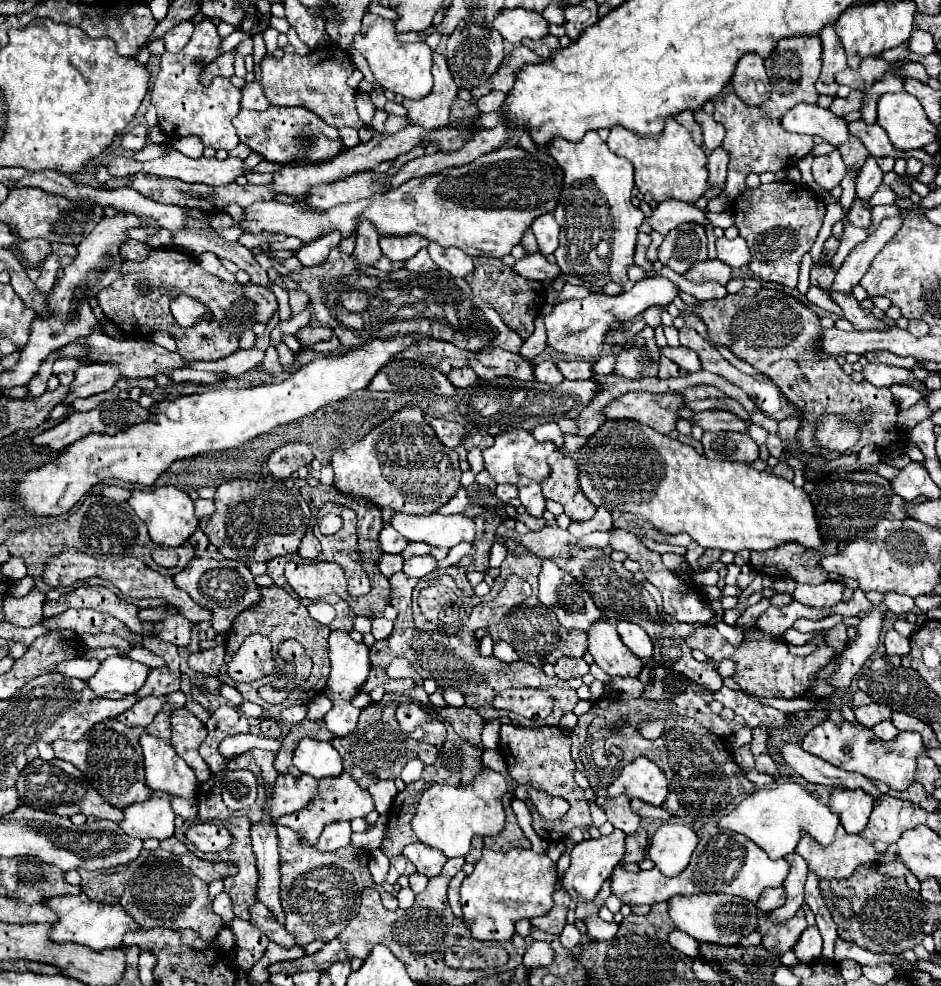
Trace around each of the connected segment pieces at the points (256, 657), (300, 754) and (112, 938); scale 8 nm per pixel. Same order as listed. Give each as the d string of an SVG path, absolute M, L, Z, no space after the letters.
M252 634L228 662L228 674L236 682L254 682L266 674L274 674L270 642L264 636Z
M304 738L294 752L294 766L320 780L326 776L338 776L342 772L342 758L330 742Z
M84 892L78 896L52 896L46 906L50 906L60 920L52 924L50 940L54 942L78 942L82 946L88 946L92 950L104 950L104 948L120 948L124 934L130 930L140 930L136 920L120 904L106 904L106 902L96 902L90 900Z

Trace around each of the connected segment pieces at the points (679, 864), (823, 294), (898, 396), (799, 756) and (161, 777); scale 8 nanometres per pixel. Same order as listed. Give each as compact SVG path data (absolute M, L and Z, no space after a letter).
M662 824L652 836L648 856L654 860L660 872L666 872L666 876L676 876L688 866L696 844L698 836L690 826Z
M810 286L806 293L806 297L811 304L843 317L842 309L831 300L826 291L819 289L816 286Z
M895 384L890 390L894 398L899 401L900 409L909 408L922 399L922 393L909 385Z
M786 744L782 750L784 760L800 774L804 776L808 782L816 782L816 784L826 784L826 786L836 786L836 788L848 788L848 790L864 790L870 796L874 796L874 802L880 800L882 792L878 790L878 786L874 784L874 780L860 776L860 774L850 774L846 770L840 770L828 762L824 762L822 758L816 758L814 754L808 754L802 750L802 746L798 744Z
M144 732L140 736L144 752L146 784L152 790L170 792L172 796L190 798L196 794L200 782L192 768L176 754L170 740L162 740Z

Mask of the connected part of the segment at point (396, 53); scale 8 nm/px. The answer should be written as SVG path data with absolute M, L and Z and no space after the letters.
M366 14L362 18L362 28L354 36L354 46L360 50L376 78L384 88L402 94L404 98L424 98L432 90L432 48L424 42L400 42L398 32L392 20L380 18L376 14Z

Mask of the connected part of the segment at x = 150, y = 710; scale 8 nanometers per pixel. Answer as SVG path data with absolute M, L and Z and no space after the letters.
M156 696L142 698L142 700L136 702L130 710L122 712L122 714L118 716L118 720L124 722L124 724L128 724L128 726L144 726L144 728L146 728L146 726L152 724L154 716L162 710L164 704L166 704L166 698L164 698L164 696L160 696L160 698L156 698Z

